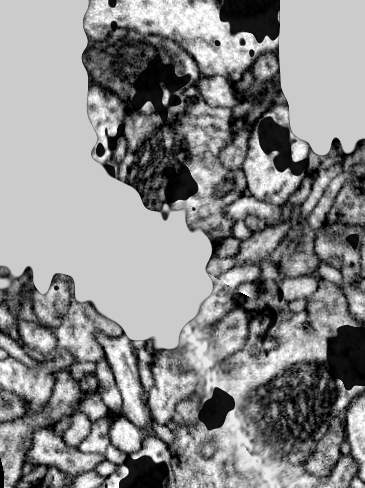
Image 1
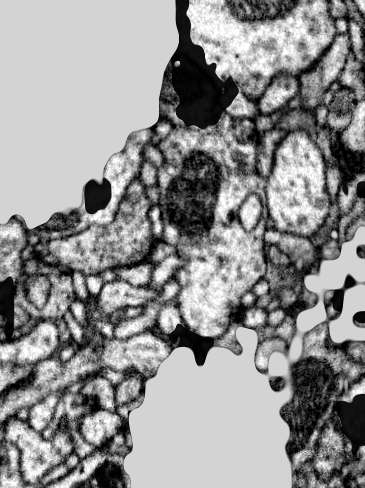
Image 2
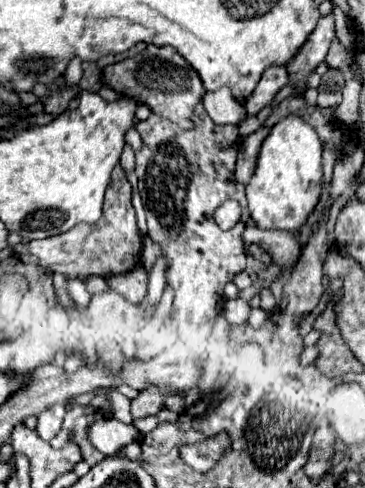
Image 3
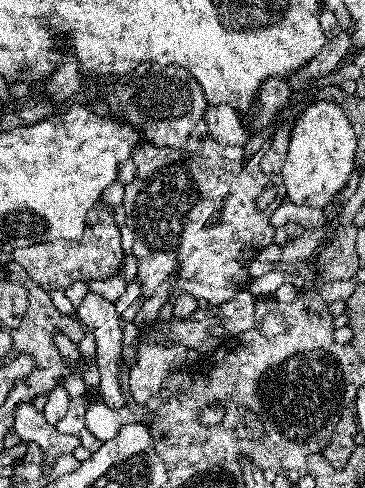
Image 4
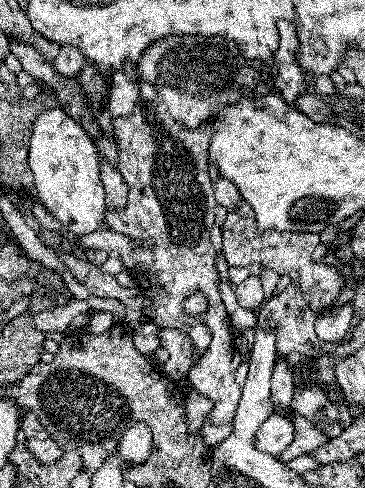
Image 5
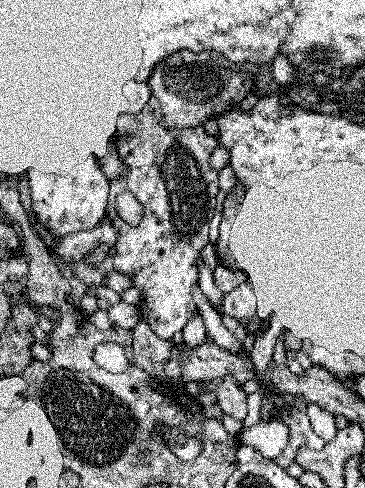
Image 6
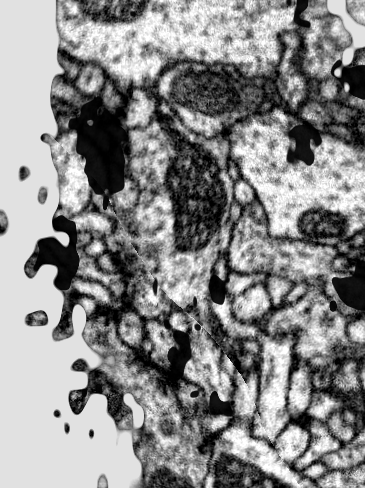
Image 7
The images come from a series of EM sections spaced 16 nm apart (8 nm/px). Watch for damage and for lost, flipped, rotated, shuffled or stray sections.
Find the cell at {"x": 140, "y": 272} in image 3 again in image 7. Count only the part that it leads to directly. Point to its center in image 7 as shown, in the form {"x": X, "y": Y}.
{"x": 235, "y": 285}

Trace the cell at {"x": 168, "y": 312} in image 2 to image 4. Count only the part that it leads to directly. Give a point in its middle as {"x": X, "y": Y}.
{"x": 185, "y": 303}

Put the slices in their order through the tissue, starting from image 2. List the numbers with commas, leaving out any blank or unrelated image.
2, 3, 6, 4, 1, 7, 5

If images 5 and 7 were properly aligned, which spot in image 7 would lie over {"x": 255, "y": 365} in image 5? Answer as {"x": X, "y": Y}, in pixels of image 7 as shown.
{"x": 267, "y": 376}

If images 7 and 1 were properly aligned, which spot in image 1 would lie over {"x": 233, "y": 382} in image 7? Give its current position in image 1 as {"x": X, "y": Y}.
{"x": 147, "y": 398}

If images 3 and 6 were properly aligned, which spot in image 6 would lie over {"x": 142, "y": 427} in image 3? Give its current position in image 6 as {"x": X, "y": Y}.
{"x": 236, "y": 429}

